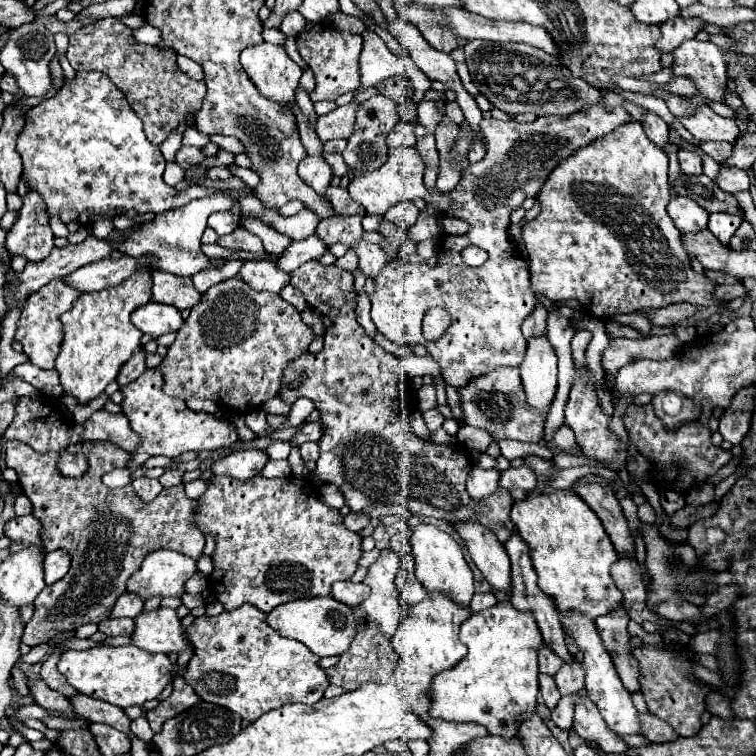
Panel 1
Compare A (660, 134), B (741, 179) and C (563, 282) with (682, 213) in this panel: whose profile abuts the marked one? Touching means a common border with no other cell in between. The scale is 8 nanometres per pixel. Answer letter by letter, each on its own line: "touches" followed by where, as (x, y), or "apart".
A: apart
B: apart
C: touches (670, 217)

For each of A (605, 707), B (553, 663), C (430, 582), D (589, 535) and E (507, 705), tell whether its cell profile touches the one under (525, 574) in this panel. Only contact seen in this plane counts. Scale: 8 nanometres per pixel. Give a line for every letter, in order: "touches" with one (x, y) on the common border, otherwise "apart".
A: touches (562, 624)
B: touches (553, 651)
C: apart
D: touches (536, 572)
E: touches (532, 616)

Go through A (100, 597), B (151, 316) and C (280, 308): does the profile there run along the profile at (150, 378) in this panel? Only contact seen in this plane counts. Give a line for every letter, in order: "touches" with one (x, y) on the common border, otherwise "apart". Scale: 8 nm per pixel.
A: touches (130, 459)
B: apart
C: touches (164, 391)

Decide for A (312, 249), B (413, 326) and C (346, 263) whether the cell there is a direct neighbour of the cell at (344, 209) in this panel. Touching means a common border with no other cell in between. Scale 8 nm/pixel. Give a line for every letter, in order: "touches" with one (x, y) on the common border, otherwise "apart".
A: apart
B: touches (356, 201)
C: apart

